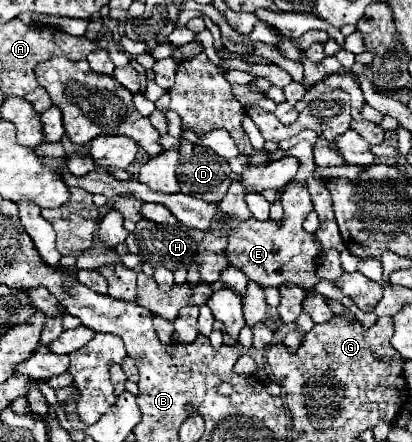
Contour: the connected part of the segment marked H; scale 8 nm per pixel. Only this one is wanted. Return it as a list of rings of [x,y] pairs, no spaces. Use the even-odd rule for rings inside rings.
[[[141,218],[137,222],[135,230],[129,232],[125,246],[129,248],[129,252],[137,254],[141,258],[141,262],[151,264],[153,268],[163,266],[163,268],[169,268],[173,272],[177,268],[185,268],[185,270],[197,268],[201,281],[212,284],[219,280],[221,271],[229,264],[225,256],[225,244],[227,242],[227,232],[222,230],[208,228],[201,231],[188,228],[180,222],[173,226],[165,226],[165,224],[159,226],[157,222]]]

